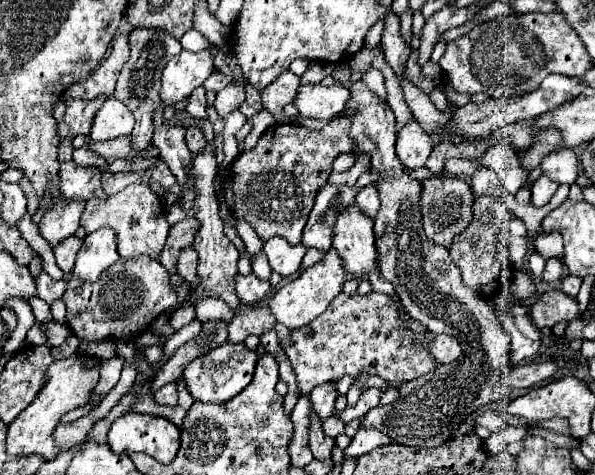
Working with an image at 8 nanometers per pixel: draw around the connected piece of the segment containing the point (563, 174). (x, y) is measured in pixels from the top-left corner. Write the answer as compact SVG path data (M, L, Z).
M556 148L542 158L540 170L558 184L574 184L578 176L578 158L572 148Z

